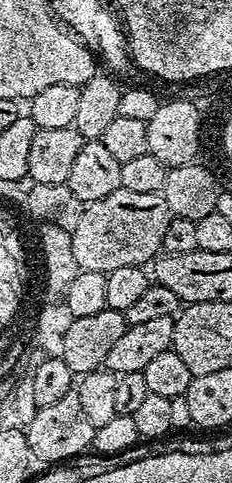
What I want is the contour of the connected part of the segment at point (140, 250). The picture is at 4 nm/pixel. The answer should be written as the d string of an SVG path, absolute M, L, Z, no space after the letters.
M123 185L112 189L112 193L104 193L100 197L89 200L82 208L78 227L72 232L74 251L79 264L87 267L108 267L111 269L133 263L145 264L150 256L167 246L172 225L178 214L180 214L178 206L170 200L170 192L160 189L132 189Z

